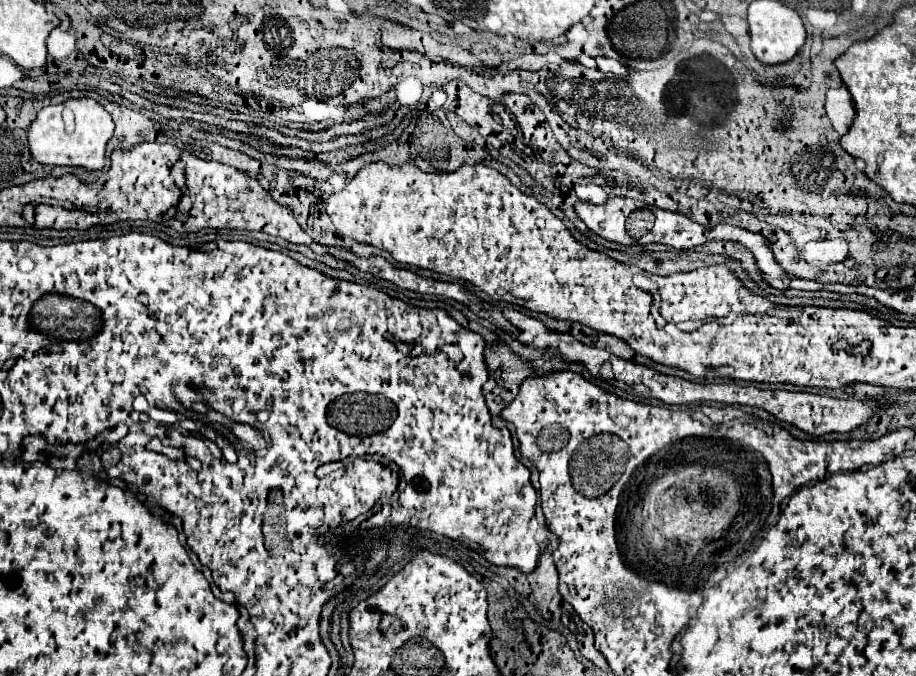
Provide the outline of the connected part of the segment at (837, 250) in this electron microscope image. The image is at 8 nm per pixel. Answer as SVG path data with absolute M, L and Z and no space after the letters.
M845 238L813 240L803 246L803 258L817 268L825 268L829 264L843 262L849 258L849 242Z

